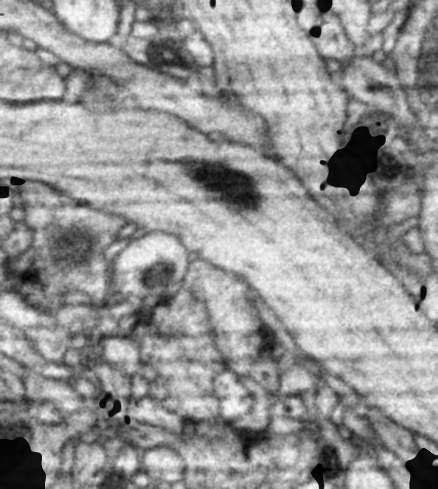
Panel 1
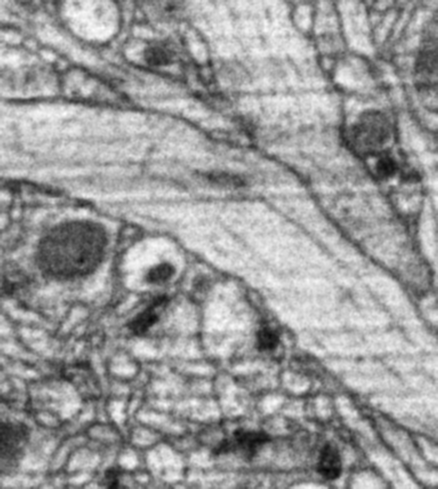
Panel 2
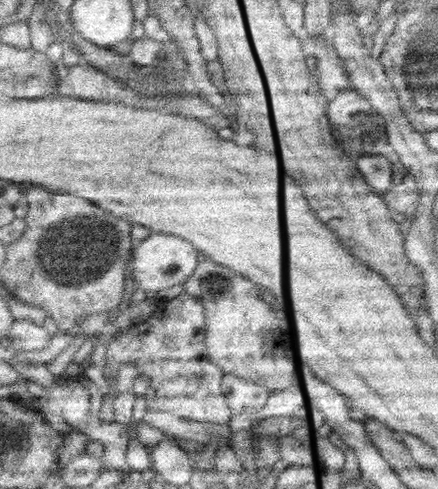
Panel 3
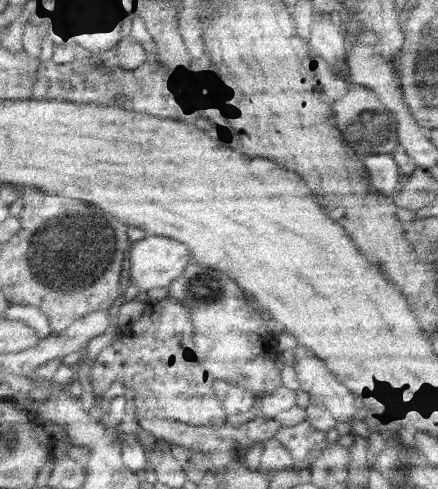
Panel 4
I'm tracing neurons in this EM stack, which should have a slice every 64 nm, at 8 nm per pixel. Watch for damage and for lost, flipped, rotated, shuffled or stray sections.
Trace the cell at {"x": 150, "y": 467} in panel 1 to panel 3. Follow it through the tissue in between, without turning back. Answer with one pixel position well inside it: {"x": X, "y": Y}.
{"x": 178, "y": 467}

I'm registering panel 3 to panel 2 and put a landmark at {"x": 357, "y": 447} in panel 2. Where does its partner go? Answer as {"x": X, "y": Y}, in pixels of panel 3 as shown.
{"x": 346, "y": 449}

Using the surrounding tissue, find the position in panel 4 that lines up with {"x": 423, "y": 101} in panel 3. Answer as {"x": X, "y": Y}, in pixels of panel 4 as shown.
{"x": 433, "y": 99}

